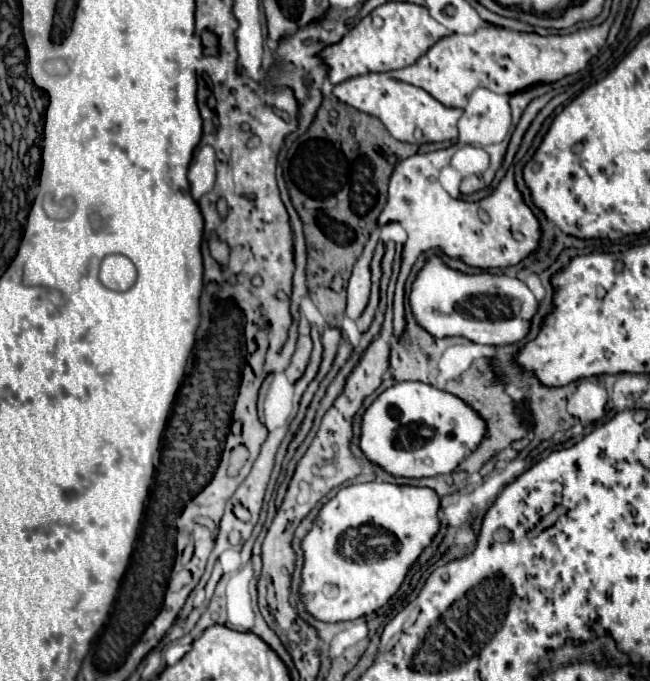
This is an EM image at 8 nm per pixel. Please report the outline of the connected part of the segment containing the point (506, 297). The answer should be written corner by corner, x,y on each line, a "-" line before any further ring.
430,257
418,273
412,285
410,305
418,323
430,335
438,339
462,335
480,345
512,345
522,341
528,335
530,321
538,311
536,297
520,279
492,273
464,275
446,267
440,257

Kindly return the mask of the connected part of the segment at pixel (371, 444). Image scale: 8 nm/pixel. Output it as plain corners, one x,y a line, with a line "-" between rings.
402,381
386,389
382,395
378,395
378,399
364,413
360,447
370,461
378,463
388,473
406,479
408,477
420,479
453,472
464,457
478,446
484,433
486,433
486,421
460,397
436,389
428,383

